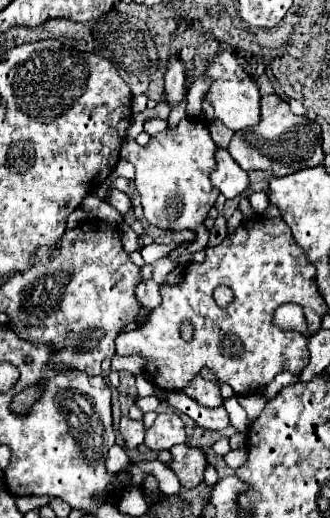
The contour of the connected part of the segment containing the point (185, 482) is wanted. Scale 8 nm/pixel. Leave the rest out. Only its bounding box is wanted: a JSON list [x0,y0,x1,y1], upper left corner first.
[169,443,207,489]

